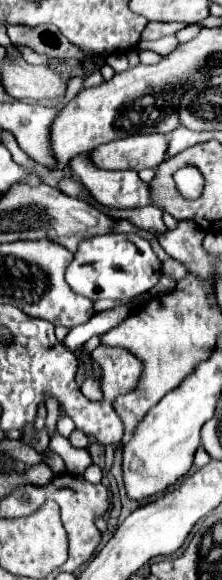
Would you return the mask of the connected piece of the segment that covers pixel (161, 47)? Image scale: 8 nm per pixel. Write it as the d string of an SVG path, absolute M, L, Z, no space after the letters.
M165 36L165 38L159 38L159 40L153 40L153 42L149 42L149 40L139 40L139 50L153 50L153 52L157 52L157 54L169 54L169 52L173 52L175 48L177 48L177 38L175 36Z

